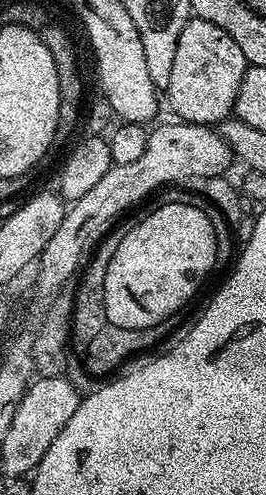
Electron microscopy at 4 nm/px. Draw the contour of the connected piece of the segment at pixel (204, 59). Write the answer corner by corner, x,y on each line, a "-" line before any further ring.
189,18
178,37
170,75
166,84
168,107
177,120
185,123
219,124
233,114
236,94
244,76
246,64
242,49
234,45
234,37
210,21

